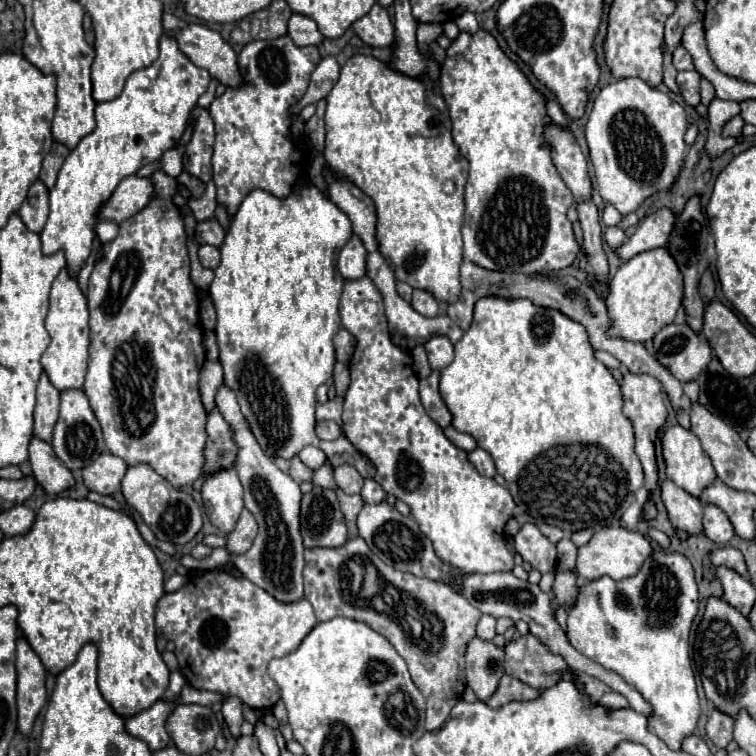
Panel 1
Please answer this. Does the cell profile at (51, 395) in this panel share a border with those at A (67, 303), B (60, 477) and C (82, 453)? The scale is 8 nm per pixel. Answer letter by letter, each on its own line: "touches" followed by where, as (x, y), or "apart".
A: touches (51, 381)
B: touches (41, 438)
C: touches (57, 417)

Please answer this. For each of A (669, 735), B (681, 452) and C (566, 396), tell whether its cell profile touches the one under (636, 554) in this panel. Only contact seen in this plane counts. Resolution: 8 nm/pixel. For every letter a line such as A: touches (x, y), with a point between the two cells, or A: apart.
A: touches (624, 576)
B: apart
C: touches (606, 525)

